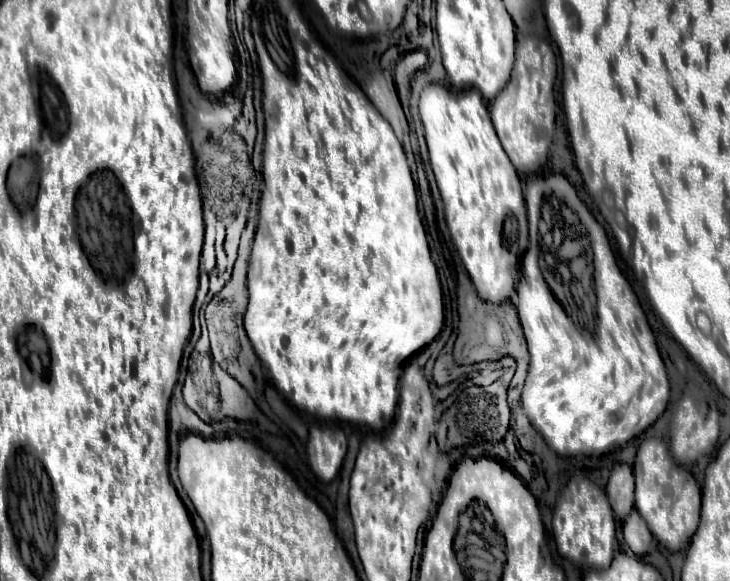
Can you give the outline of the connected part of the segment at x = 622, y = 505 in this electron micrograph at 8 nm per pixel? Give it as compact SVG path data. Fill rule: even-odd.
M615 464L611 470L611 478L607 482L607 496L613 512L619 520L623 520L633 510L633 492L635 492L635 476L629 464Z

